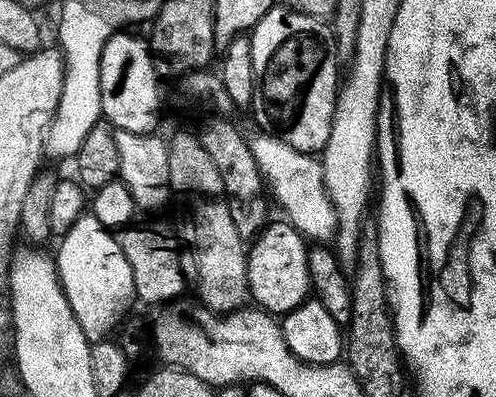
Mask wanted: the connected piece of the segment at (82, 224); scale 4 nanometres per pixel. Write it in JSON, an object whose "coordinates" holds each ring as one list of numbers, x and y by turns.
{"coordinates":[[89,213,79,216,59,243,62,244,56,254,58,279,68,297,68,305,72,305,72,313,76,313,76,321,80,321,80,329,84,329,87,339,105,340,111,334,109,331,125,317,130,302,135,302,132,265,124,257,121,242]]}

